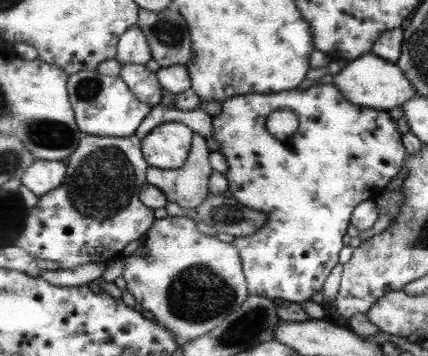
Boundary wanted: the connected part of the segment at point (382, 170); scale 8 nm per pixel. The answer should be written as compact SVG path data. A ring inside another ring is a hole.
M333 83L316 84L301 91L292 89L269 95L263 95L261 93L237 95L222 102L222 106L222 112L213 118L213 138L221 144L221 148L219 148L218 151L225 155L229 164L226 178L228 179L230 195L235 198L237 203L243 204L243 207L253 209L253 211L259 211L261 215L263 215L263 213L267 215L267 220L265 220L267 223L265 223L263 228L257 230L253 235L235 238L232 243L233 247L240 252L241 259L243 260L243 269L248 281L248 290L255 295L265 296L272 301L282 299L285 300L285 302L300 304L301 302L311 300L311 297L313 297L315 293L322 291L327 277L329 277L335 265L339 263L337 257L339 257L341 247L345 245L345 243L343 243L343 237L345 237L345 231L347 231L347 227L349 227L349 217L351 217L351 213L353 213L361 203L367 200L373 200L373 197L375 197L377 193L382 193L381 189L383 189L393 177L396 177L397 173L404 167L408 153L405 151L403 142L401 141L403 134L397 131L396 121L389 116L388 111L377 111L371 107L353 104ZM280 109L294 111L299 118L299 125L296 132L286 140L277 139L266 129L268 117L274 111L279 111Z

